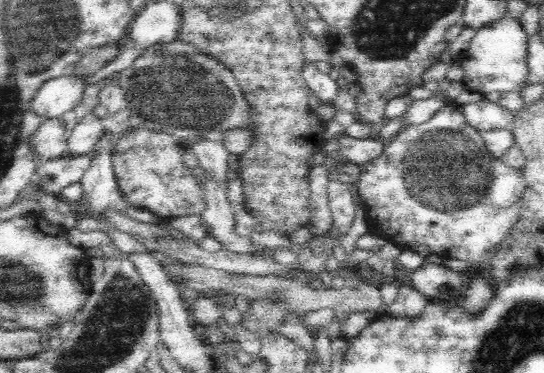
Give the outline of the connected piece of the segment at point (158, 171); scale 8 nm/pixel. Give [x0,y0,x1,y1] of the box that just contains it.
[111,130,206,221]

